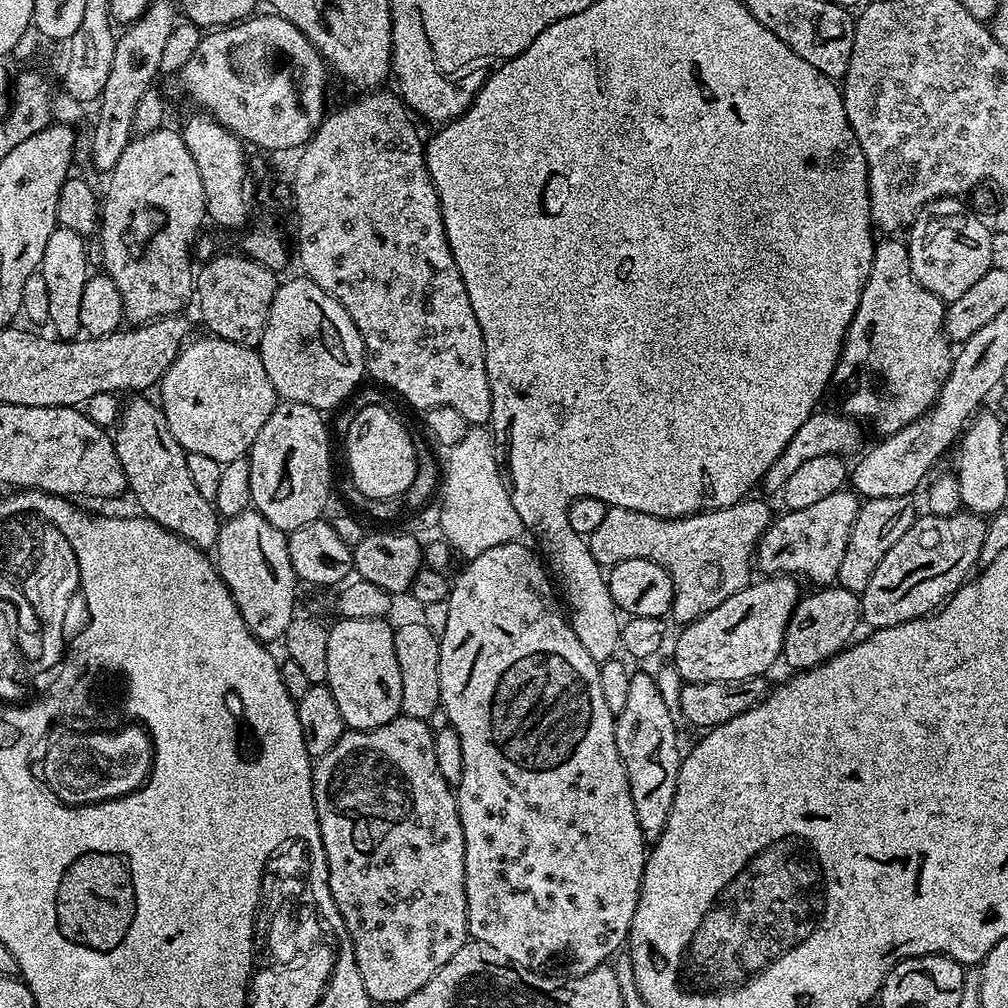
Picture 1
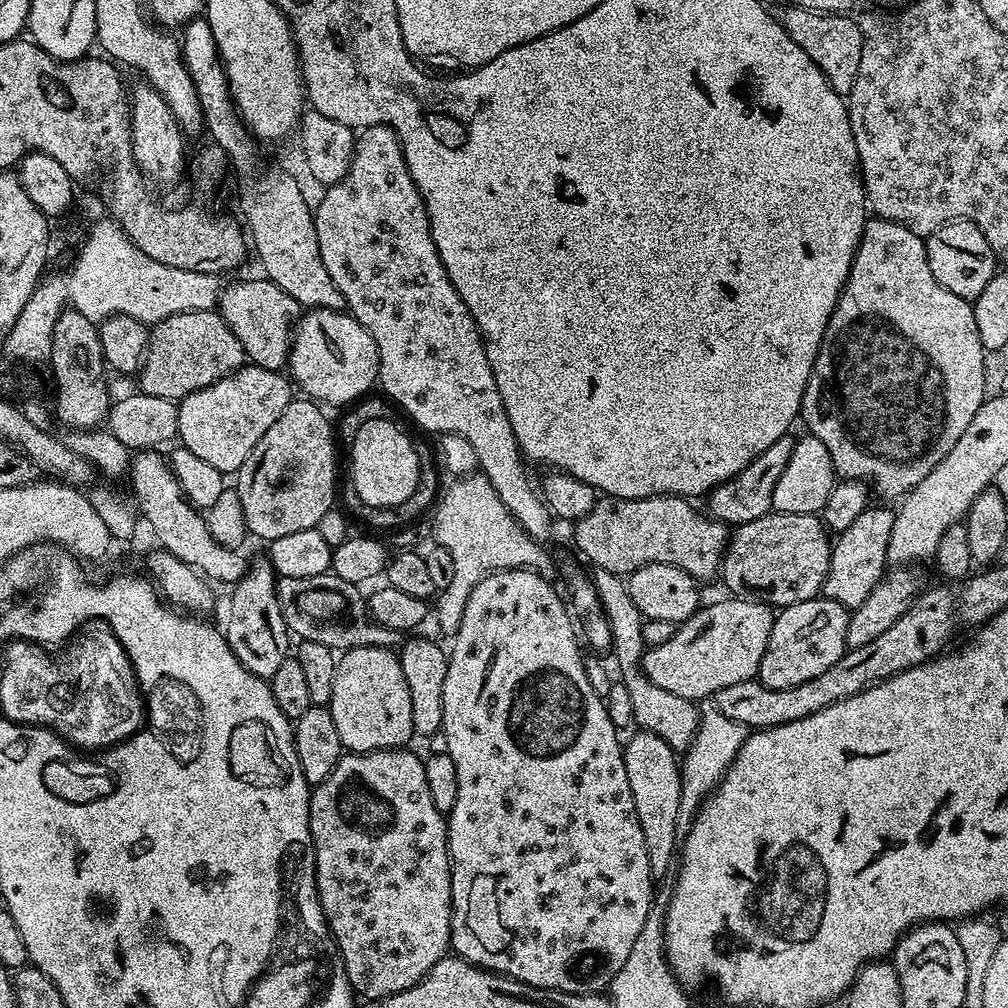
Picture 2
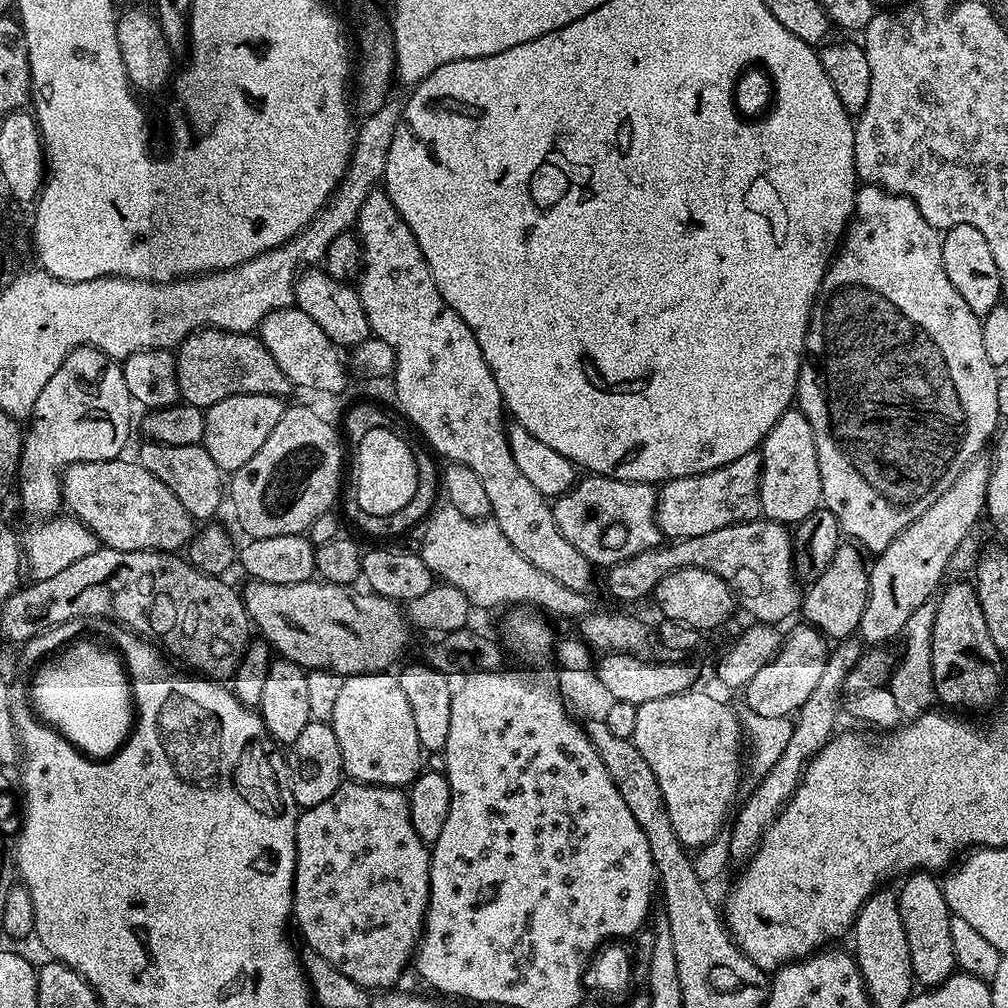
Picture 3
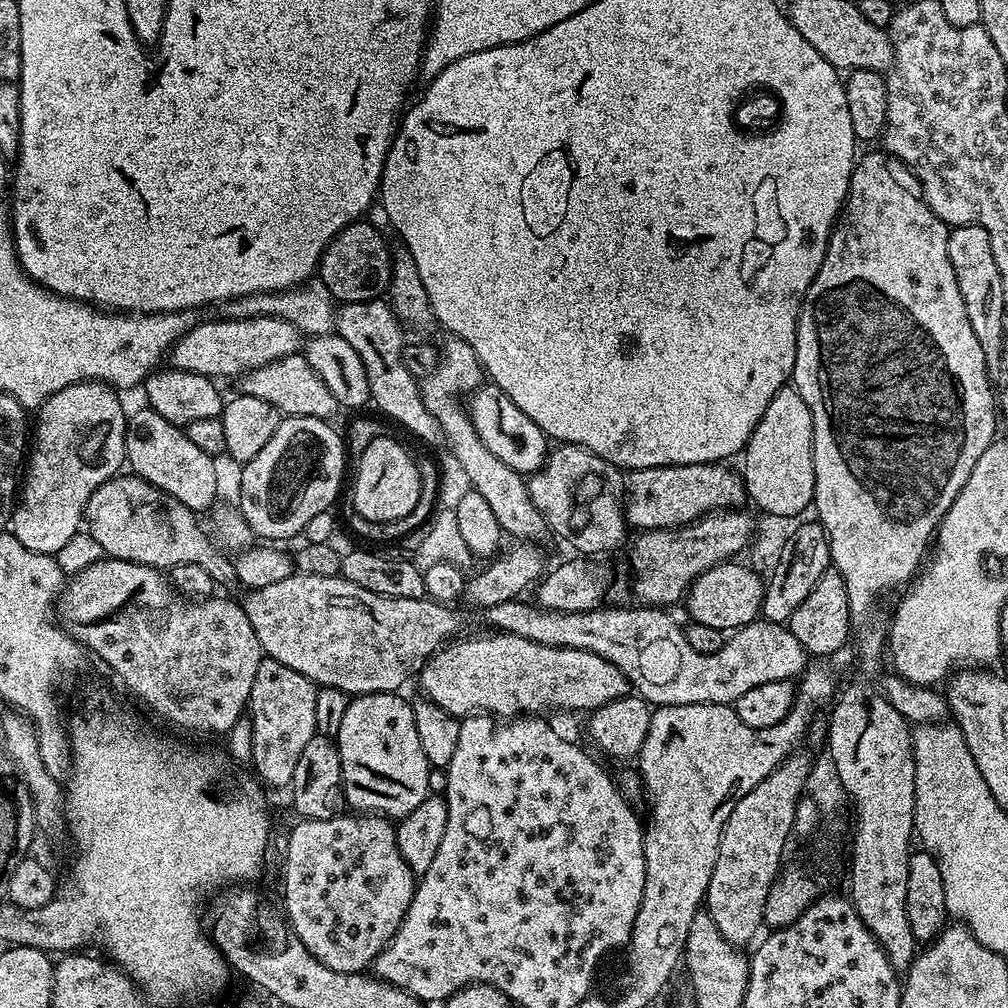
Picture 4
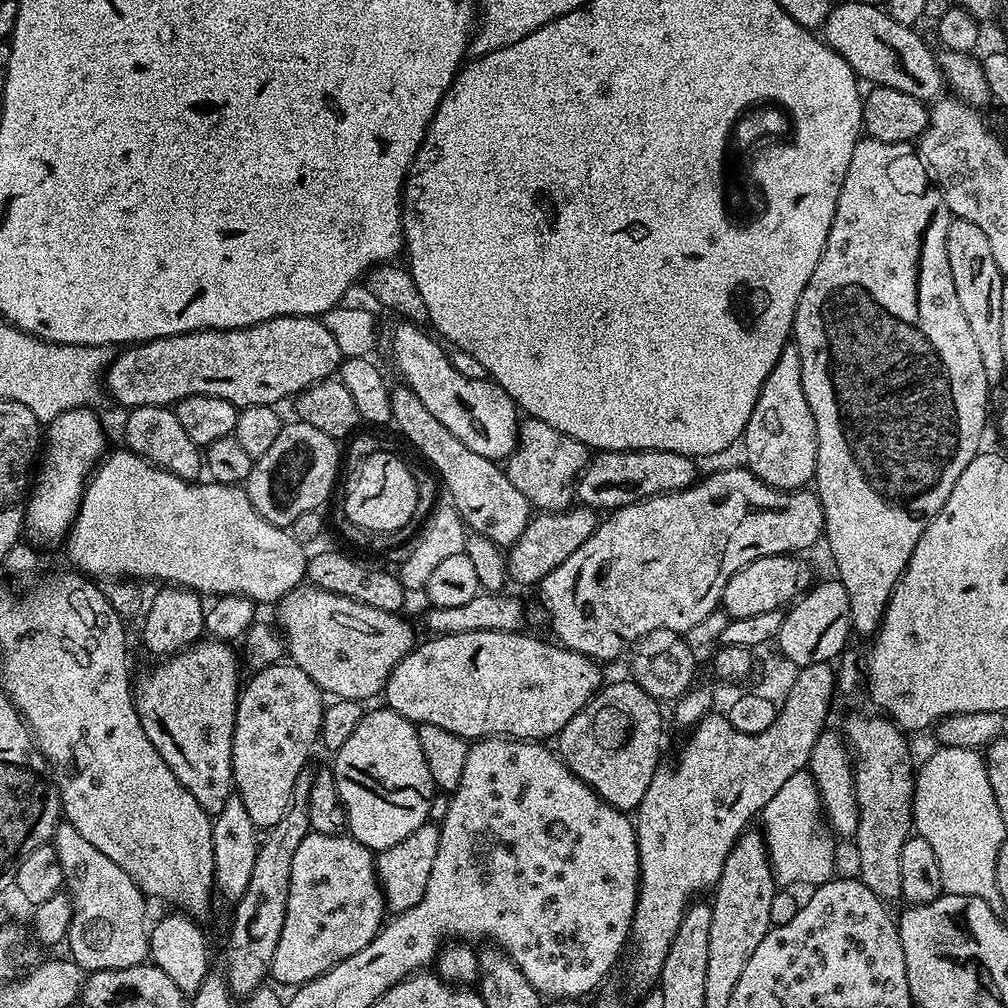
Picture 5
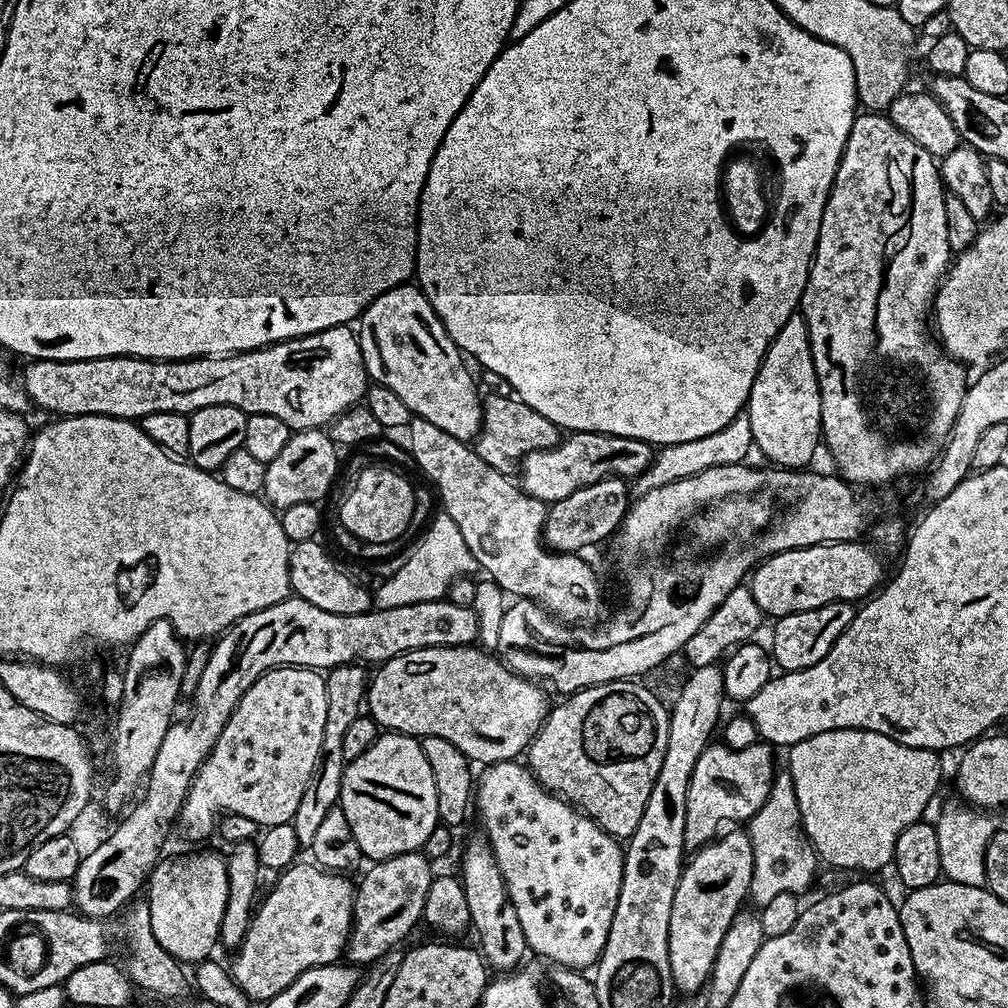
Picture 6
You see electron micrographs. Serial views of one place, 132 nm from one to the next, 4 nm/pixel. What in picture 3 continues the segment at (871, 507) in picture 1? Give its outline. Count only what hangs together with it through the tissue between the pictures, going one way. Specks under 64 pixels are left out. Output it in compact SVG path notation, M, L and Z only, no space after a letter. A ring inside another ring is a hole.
M841 543L840 549L830 558L830 566L822 570L816 580L807 585L802 596L802 616L809 625L816 628L832 642L849 639L862 622L868 596L869 561L865 553L855 543Z

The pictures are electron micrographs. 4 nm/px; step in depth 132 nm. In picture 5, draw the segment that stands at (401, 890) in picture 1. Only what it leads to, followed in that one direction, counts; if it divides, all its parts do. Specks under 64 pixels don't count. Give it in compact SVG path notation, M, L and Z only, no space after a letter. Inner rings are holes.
M309 831L308 836L294 853L294 866L290 874L286 922L282 926L282 938L278 938L278 950L274 950L271 979L277 985L299 986L329 972L338 962L358 954L362 946L370 943L386 923L384 891L376 874L376 856L372 849L362 846L351 834L322 834Z

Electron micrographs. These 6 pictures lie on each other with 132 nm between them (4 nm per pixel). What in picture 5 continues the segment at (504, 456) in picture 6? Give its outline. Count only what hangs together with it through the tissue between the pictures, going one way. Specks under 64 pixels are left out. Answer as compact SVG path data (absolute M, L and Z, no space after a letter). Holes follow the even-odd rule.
M524 418L519 421L516 448L506 461L506 471L514 490L540 512L562 512L573 503L577 479L588 465L590 450L578 438L546 426L546 422Z

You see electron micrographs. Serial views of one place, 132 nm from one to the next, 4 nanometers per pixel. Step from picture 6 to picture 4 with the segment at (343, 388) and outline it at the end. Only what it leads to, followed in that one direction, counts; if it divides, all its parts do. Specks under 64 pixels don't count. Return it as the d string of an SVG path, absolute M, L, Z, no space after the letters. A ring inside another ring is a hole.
M277 316L259 318L224 318L221 324L197 323L170 349L171 367L213 378L239 378L258 366L266 366L278 358L295 356L302 348L302 333L290 322Z

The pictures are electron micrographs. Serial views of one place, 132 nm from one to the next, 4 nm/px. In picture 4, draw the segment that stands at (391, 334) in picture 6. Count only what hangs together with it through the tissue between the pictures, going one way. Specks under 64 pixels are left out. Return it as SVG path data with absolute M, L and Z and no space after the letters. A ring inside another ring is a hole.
M488 382L477 388L467 397L466 407L468 417L474 422L474 430L478 430L478 438L482 438L486 450L506 462L510 470L531 474L543 466L550 451L548 437L537 424L526 418L526 414L522 414L522 410L518 410L518 406L514 406L514 402L510 402L510 398L497 384Z

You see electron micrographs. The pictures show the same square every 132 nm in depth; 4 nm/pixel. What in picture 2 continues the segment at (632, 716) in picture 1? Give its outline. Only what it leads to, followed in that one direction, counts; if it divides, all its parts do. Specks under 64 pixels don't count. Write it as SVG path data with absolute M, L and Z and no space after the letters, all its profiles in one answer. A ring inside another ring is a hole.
M639 731L636 736L627 740L624 749L626 774L630 781L630 790L634 797L635 812L638 814L639 826L642 828L646 841L647 858L650 861L650 870L653 879L660 880L664 877L671 864L673 867L678 850L676 837L676 818L681 798L680 764L675 749L669 746L664 739L657 738L652 732Z

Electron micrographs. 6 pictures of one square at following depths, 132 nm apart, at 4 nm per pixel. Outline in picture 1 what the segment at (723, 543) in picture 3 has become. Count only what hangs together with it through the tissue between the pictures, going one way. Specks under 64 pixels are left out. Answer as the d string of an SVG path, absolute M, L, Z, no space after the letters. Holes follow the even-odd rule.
M841 490L821 498L815 506L806 506L806 510L788 510L783 513L785 516L777 515L756 546L755 567L760 567L764 576L794 576L809 580L812 586L835 585L861 503L855 492Z

